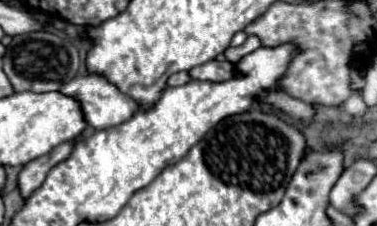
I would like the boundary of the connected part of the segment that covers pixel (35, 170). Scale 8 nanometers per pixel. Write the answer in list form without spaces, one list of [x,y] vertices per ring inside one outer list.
[[[73,142],[59,144],[59,146],[57,146],[55,150],[51,150],[49,154],[41,156],[41,158],[37,158],[37,160],[31,160],[29,164],[25,164],[23,170],[21,170],[21,174],[17,176],[17,188],[19,188],[21,196],[23,196],[23,198],[29,198],[31,192],[37,190],[37,188],[43,184],[45,176],[49,174],[49,170],[51,170],[55,164],[59,164],[61,160],[65,160],[65,158],[69,156],[71,148],[73,148]]]

